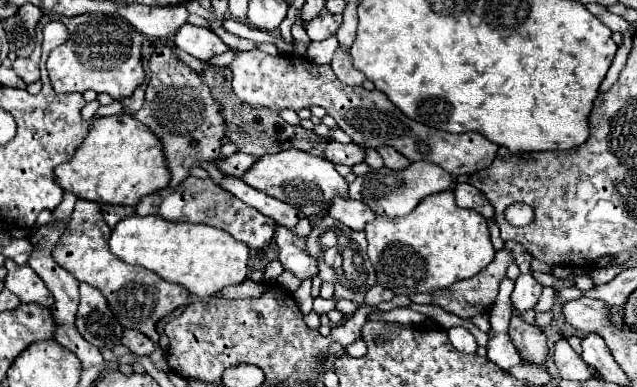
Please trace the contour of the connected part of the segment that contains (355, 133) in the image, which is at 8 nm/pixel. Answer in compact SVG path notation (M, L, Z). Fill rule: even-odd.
M249 50L249 52L235 52L233 62L229 64L233 72L233 92L253 108L263 106L279 112L281 108L309 108L309 106L321 106L327 110L331 118L335 118L337 126L351 136L353 144L361 148L381 148L381 146L393 146L403 154L409 162L433 162L447 170L453 176L461 174L475 174L483 170L485 166L491 166L497 144L485 140L477 132L465 132L465 134L449 134L441 132L437 128L429 128L421 122L415 122L407 118L383 92L379 90L365 90L361 86L347 86L337 80L331 66L319 66L305 58L295 56L269 56L261 50Z

